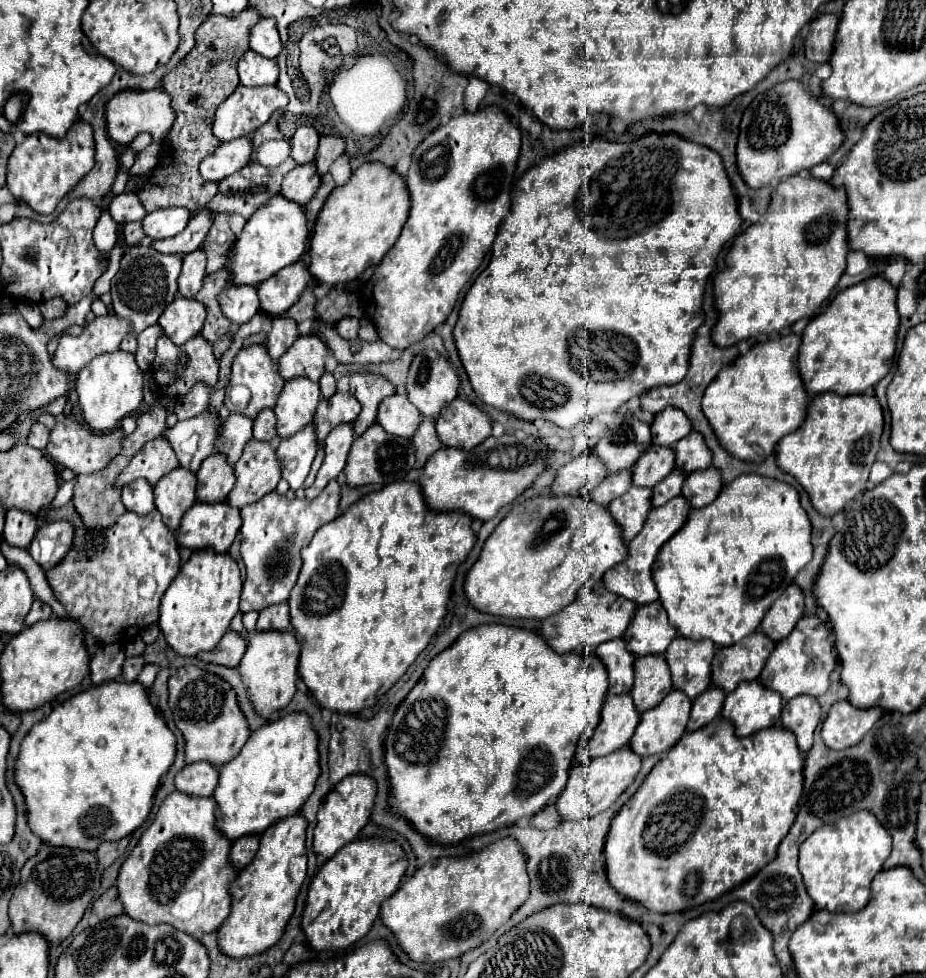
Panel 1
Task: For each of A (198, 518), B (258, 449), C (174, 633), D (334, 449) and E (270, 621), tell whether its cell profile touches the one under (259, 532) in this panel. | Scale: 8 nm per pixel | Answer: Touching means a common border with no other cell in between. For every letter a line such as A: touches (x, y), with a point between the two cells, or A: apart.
A: touches (241, 520)
B: touches (257, 500)
C: touches (239, 596)
D: touches (322, 489)
E: touches (273, 604)

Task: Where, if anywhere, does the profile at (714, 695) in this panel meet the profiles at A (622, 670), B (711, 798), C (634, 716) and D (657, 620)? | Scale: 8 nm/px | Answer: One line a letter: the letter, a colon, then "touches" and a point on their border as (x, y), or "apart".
A: apart
B: touches (703, 726)
C: apart
D: apart

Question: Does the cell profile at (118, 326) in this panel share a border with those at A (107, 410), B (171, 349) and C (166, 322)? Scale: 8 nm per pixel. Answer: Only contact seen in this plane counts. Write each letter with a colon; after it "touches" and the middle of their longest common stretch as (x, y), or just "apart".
A: touches (97, 356)
B: apart
C: apart

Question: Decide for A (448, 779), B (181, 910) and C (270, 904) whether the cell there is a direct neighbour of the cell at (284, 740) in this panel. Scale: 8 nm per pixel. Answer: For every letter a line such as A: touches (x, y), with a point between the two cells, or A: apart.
A: apart
B: touches (216, 820)
C: touches (278, 820)

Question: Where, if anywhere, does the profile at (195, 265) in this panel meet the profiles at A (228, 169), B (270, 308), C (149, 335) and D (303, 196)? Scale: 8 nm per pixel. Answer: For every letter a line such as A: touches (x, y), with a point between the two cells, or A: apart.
A: apart
B: apart
C: apart
D: apart

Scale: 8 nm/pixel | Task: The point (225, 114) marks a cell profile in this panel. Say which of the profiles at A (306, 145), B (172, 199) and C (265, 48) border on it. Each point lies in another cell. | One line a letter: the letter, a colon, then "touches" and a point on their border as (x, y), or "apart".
A: apart
B: touches (214, 114)
C: apart

